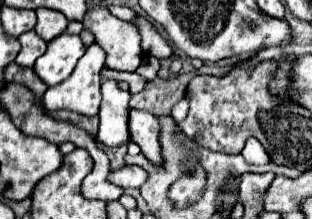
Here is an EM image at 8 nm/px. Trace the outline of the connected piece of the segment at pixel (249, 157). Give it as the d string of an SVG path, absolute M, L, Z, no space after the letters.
M249 137L249 139L247 139L245 149L243 149L241 155L243 155L245 161L251 163L251 165L265 165L265 163L269 163L269 157L267 157L263 145L261 145L255 137Z

